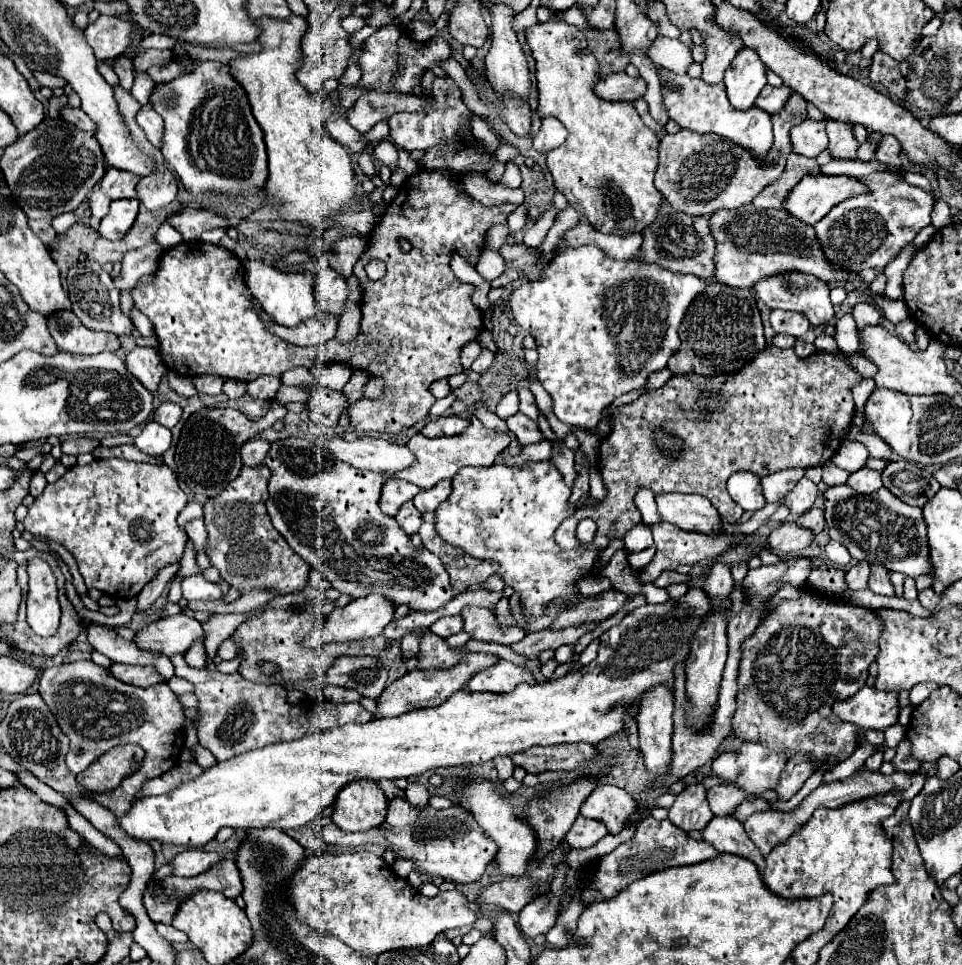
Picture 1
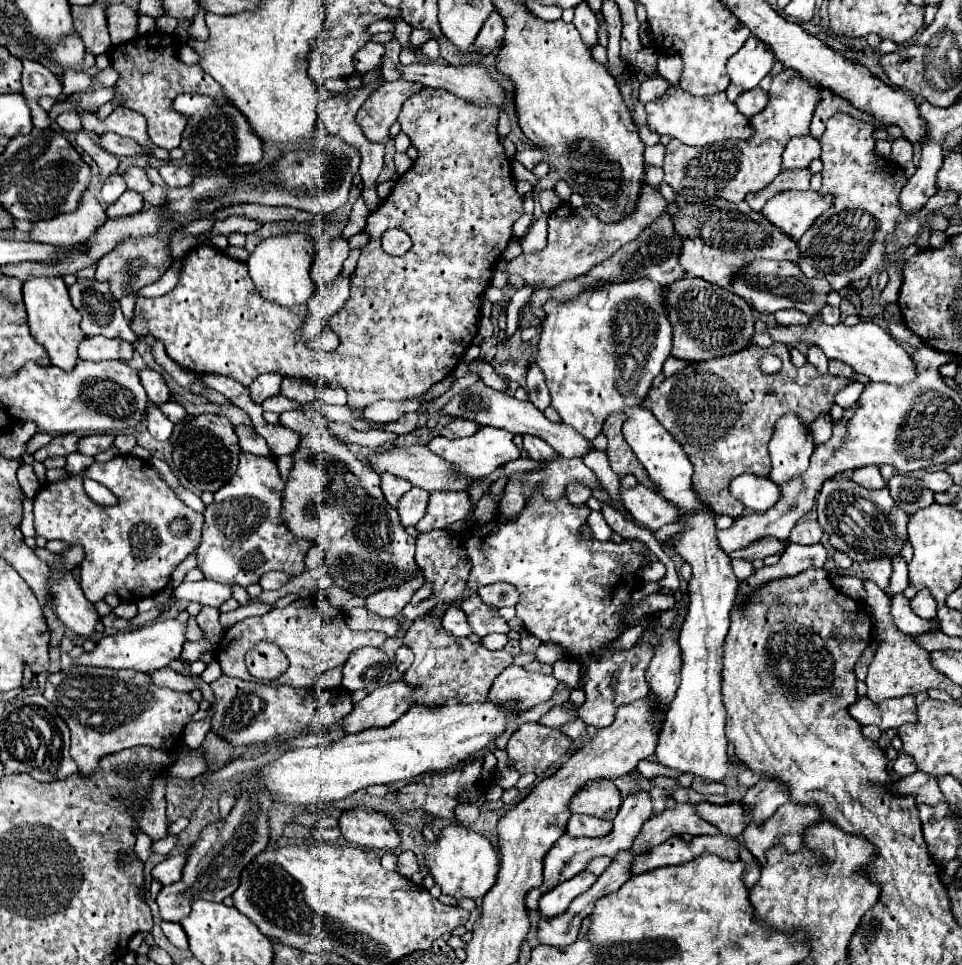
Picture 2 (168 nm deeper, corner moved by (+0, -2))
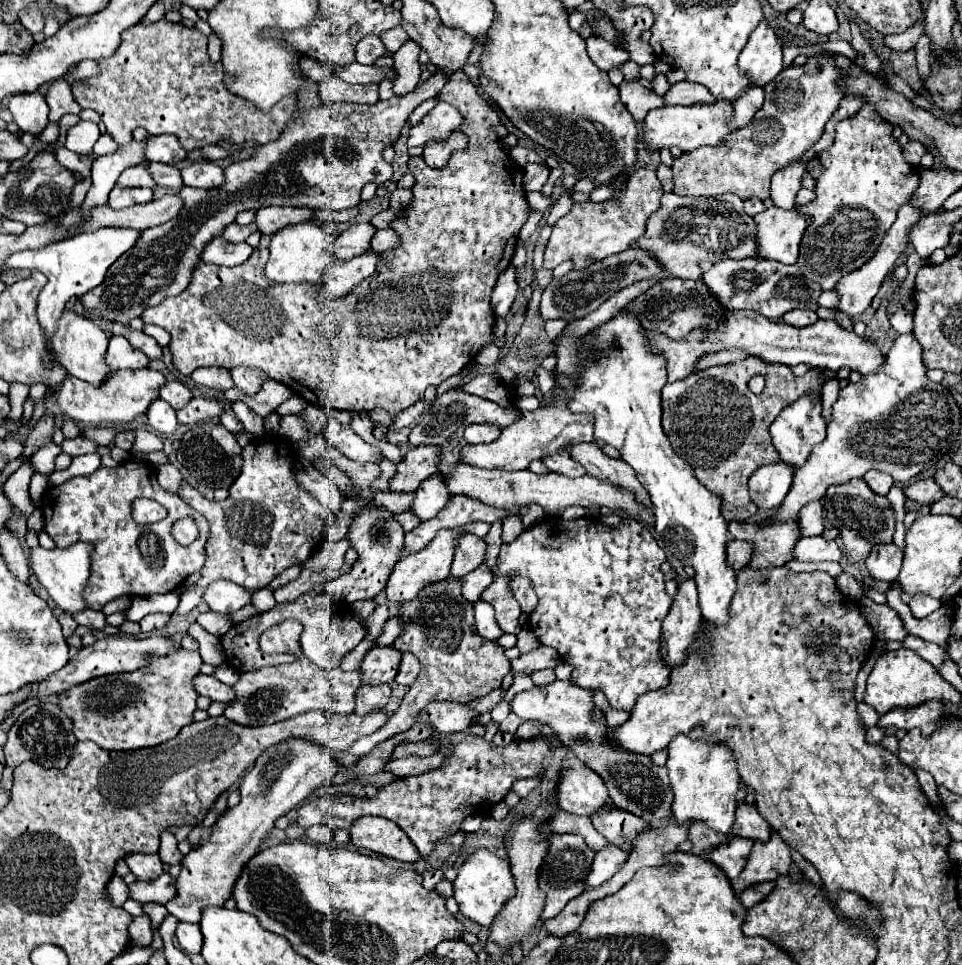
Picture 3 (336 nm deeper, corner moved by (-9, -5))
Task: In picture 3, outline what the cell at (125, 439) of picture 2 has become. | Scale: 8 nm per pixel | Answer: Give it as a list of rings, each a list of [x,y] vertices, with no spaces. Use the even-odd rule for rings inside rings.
[[[136,430],[136,442],[132,452],[154,452],[154,450],[162,450],[162,438],[154,432],[148,430]]]

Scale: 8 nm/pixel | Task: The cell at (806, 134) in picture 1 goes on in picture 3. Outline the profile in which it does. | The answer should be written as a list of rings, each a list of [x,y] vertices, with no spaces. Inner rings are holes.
[[[794,160],[788,168],[782,168],[772,176],[770,198],[774,206],[784,208],[784,210],[790,210],[796,206],[794,200],[796,200],[796,192],[802,188],[800,178],[804,172],[806,172],[806,164]]]

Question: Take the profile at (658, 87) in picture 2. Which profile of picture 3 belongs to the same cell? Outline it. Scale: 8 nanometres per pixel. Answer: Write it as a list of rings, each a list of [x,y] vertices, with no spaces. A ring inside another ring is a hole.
[[[678,82],[672,84],[668,94],[664,96],[666,104],[678,104],[678,106],[694,106],[694,104],[710,104],[714,102],[714,96],[706,86],[698,86],[696,82]]]

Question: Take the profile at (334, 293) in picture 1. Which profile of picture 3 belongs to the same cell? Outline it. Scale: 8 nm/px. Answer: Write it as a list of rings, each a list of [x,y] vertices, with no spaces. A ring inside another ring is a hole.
[[[366,222],[352,224],[334,242],[334,256],[340,260],[350,260],[364,254],[366,250],[370,250],[370,242],[374,234],[376,234],[376,228],[372,224],[366,224]]]

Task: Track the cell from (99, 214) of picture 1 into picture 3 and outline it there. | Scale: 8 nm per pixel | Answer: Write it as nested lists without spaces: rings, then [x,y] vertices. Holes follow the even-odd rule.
[[[138,164],[138,166],[126,168],[126,170],[120,174],[118,186],[122,186],[122,188],[138,188],[138,186],[156,188],[158,184],[154,182],[154,178],[152,178],[152,174],[148,172],[148,168],[146,168],[144,164]]]

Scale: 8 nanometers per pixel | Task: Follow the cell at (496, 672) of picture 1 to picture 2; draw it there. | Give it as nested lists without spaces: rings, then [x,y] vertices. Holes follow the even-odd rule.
[[[507,667],[501,671],[501,675],[493,681],[493,687],[489,689],[489,699],[493,703],[507,703],[515,701],[521,703],[523,709],[531,709],[537,703],[547,701],[555,687],[557,679],[553,675],[541,675],[541,673],[529,673],[523,667]]]

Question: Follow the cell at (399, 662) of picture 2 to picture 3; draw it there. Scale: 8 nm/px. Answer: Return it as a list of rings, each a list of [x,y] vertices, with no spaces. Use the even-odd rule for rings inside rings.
[[[402,654],[402,662],[400,662],[400,670],[396,674],[396,682],[404,684],[404,686],[412,686],[416,676],[420,672],[420,662],[414,654]]]

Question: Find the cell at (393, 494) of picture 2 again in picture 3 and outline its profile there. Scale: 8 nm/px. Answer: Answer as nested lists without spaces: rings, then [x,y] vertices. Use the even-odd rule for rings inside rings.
[[[416,446],[408,450],[404,460],[398,464],[396,476],[390,480],[392,492],[414,492],[422,480],[438,472],[440,448],[438,446]]]

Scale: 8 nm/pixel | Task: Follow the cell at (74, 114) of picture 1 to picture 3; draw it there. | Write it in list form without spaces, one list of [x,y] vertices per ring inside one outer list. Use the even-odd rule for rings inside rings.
[[[150,136],[144,140],[148,162],[164,162],[164,164],[178,164],[186,160],[186,150],[174,136]]]

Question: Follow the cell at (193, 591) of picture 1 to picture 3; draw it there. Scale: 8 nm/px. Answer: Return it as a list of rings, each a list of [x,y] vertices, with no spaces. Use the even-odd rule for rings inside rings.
[[[218,580],[218,582],[212,582],[206,588],[204,600],[208,602],[212,612],[232,614],[232,612],[240,610],[242,606],[250,604],[252,602],[252,594],[248,590],[242,590],[242,586],[234,586],[234,582]]]

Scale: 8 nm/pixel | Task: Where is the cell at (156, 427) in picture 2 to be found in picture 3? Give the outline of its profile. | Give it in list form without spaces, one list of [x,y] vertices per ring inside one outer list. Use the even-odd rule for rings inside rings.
[[[160,398],[150,404],[146,416],[148,416],[150,426],[160,434],[172,434],[176,430],[176,426],[178,426],[176,410],[168,402],[162,402]]]

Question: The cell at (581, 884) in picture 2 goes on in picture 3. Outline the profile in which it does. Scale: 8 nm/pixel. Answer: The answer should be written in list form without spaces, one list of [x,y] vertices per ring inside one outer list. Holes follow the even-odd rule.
[[[606,844],[606,848],[602,848],[596,856],[594,856],[594,864],[592,864],[592,872],[586,880],[586,890],[588,888],[596,888],[600,884],[604,884],[606,880],[610,880],[626,862],[628,852],[622,850],[620,846],[614,844]]]

